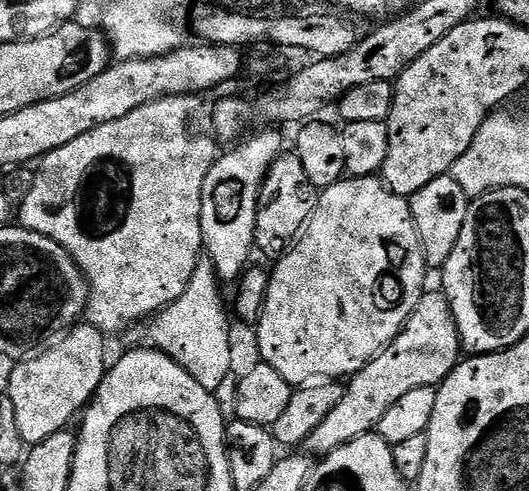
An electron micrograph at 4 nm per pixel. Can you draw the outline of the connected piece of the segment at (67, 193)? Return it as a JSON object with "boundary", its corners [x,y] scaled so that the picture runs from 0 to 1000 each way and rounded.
{"boundary":[[[348,191],[297,200],[227,244],[144,277],[136,293],[121,293],[121,301],[106,301],[78,324],[64,381],[42,411],[38,403],[32,450],[47,468],[106,489],[132,515],[170,580],[168,662],[202,684],[229,682],[327,619],[355,587],[363,554],[384,523],[386,367],[412,328],[416,303],[395,271],[359,273],[359,238],[380,220],[382,204]]]}

